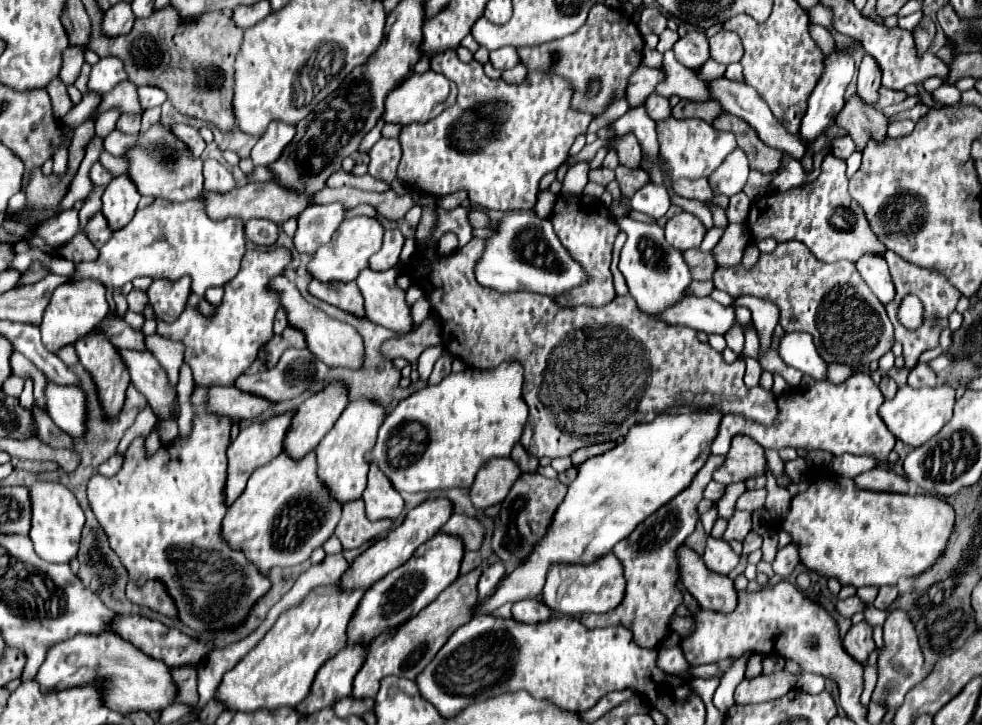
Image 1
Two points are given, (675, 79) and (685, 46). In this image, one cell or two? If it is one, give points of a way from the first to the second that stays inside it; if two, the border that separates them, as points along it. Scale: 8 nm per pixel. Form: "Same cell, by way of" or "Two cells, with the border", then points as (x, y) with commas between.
Two cells, with the border (673, 50), (675, 56), (677, 57), (677, 60), (681, 62), (682, 65), (685, 65), (688, 69), (696, 71)

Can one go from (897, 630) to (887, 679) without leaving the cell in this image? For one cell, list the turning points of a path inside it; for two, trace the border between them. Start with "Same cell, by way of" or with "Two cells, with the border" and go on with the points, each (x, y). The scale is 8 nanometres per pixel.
Same cell, by way of (889, 654)

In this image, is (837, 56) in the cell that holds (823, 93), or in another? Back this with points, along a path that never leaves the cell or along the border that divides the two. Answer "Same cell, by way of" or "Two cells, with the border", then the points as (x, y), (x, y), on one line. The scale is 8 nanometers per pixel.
Same cell, by way of (829, 90)

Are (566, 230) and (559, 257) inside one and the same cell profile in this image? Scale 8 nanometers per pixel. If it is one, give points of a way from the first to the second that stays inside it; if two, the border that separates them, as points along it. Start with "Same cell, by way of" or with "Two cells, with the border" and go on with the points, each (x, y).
Two cells, with the border (549, 218), (556, 235), (560, 238), (562, 245), (570, 252), (571, 258), (579, 261), (587, 271), (587, 283), (584, 286), (576, 287), (555, 298)

